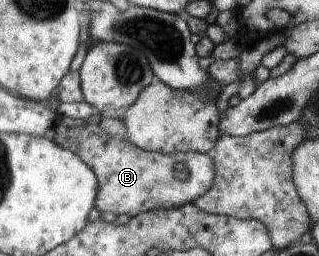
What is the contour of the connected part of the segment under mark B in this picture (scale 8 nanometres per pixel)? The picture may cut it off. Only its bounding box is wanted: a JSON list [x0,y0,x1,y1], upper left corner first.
[47,112,215,215]

